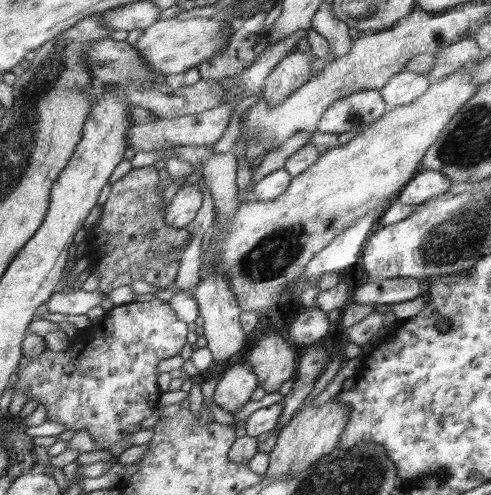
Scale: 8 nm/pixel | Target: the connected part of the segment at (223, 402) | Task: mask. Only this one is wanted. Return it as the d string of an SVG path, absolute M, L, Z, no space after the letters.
M237 363L227 368L217 380L216 390L212 396L213 402L223 410L235 414L250 400L256 388L258 388L256 372L250 365Z

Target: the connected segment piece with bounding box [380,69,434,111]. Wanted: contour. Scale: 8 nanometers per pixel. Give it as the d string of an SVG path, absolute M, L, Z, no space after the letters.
M403 70L398 75L392 76L392 79L386 87L381 88L380 92L387 104L387 110L404 106L412 103L422 93L434 83L434 80L424 74L412 72L412 70Z

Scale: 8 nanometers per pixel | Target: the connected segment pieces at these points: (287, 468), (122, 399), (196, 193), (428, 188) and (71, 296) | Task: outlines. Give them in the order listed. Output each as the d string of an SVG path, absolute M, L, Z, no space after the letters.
M328 399L320 405L308 405L292 416L288 426L278 434L274 449L269 452L269 466L263 478L294 475L308 468L312 462L332 452L340 443L340 434L351 420L352 407L338 403L338 399Z
M161 299L116 305L105 312L98 326L98 338L94 338L92 344L73 342L64 352L54 352L46 348L38 356L24 358L16 372L18 379L14 392L28 393L28 400L46 407L47 420L64 424L66 430L78 432L86 428L97 443L96 450L108 450L111 444L140 430L138 424L154 412L158 404L156 400L160 398L160 390L154 380L158 376L158 360L178 356L184 344L192 339L188 332L188 323L178 320L170 305Z
M194 179L187 182L180 188L167 209L165 222L168 226L176 228L189 228L199 215L205 200L204 194L199 186L196 186Z
M422 170L420 175L416 176L416 179L403 189L403 192L400 192L397 200L405 205L418 206L447 193L453 185L454 182L451 181L451 178L446 177L442 172Z
M79 289L78 291L73 290L68 294L60 292L52 296L52 299L46 300L44 308L48 312L58 312L58 314L86 314L88 310L100 306L106 296L106 293L101 293L97 290L94 292L85 292Z

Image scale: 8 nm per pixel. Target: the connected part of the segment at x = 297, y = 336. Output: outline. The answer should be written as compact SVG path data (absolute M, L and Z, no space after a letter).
M308 307L306 312L297 316L294 322L290 323L284 330L286 339L296 343L296 346L304 348L319 344L320 338L328 334L330 330L330 319L328 313L322 311L320 307Z

